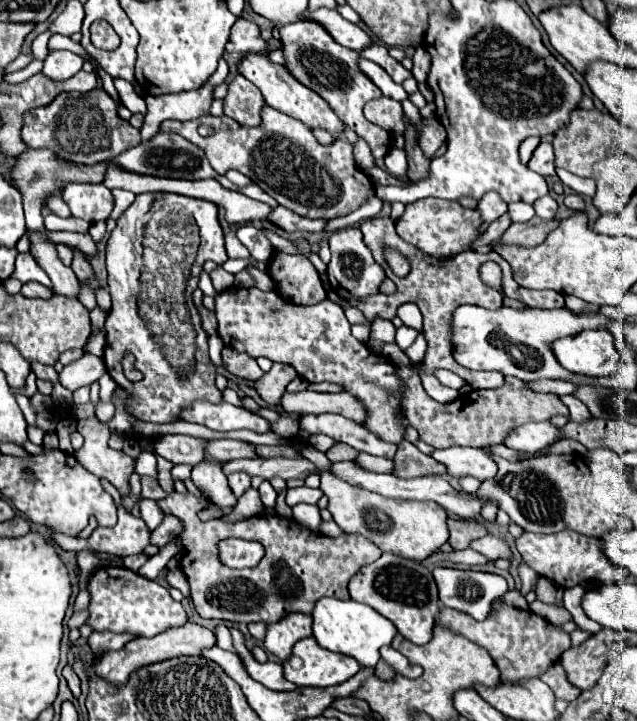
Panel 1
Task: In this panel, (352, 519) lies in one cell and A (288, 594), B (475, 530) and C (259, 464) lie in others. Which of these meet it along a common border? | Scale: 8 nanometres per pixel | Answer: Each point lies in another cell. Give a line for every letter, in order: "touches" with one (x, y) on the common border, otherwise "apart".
A: touches (366, 538)
B: touches (448, 529)
C: touches (312, 463)

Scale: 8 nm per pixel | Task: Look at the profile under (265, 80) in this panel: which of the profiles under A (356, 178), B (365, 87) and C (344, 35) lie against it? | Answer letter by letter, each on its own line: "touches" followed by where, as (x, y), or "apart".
A: touches (290, 116)
B: touches (315, 93)
C: apart

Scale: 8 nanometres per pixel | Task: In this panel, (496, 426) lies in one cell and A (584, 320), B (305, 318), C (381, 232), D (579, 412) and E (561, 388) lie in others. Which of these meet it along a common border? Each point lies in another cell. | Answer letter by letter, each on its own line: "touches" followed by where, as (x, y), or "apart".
A: touches (518, 378)
B: touches (402, 394)
C: touches (431, 396)
D: touches (565, 405)
E: touches (544, 392)

